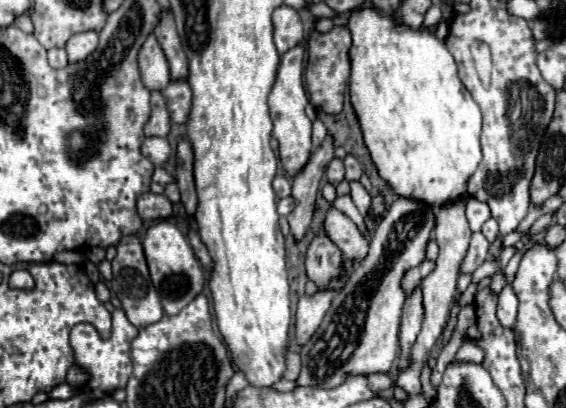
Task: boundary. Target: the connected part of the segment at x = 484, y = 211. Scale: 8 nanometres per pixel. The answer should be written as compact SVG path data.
M470 197L468 203L466 203L466 217L468 217L470 229L472 229L472 231L480 231L482 225L484 225L492 215L490 215L490 207L488 207L488 203Z

